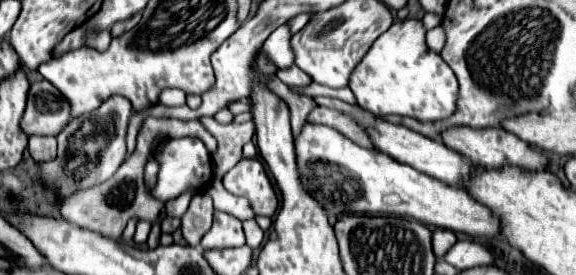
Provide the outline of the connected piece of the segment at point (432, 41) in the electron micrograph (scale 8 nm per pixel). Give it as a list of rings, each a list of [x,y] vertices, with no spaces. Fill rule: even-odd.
[[[435,26],[435,28],[427,30],[427,46],[429,46],[431,50],[441,52],[443,44],[445,44],[445,32],[443,32],[441,26]]]

